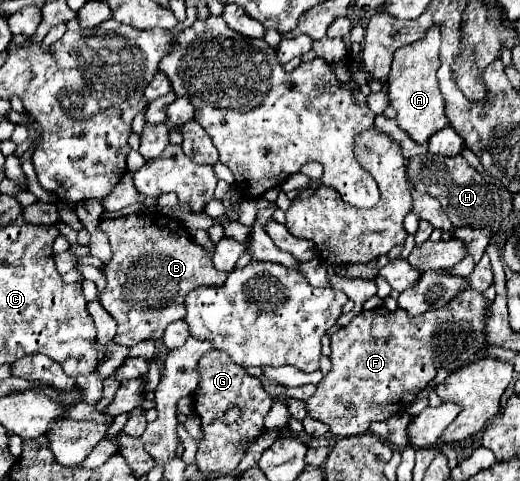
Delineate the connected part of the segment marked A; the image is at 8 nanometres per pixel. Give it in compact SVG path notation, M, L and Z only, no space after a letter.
M431 26L425 38L409 46L397 48L393 54L391 72L387 78L391 106L397 112L397 122L403 130L409 132L409 136L415 142L427 142L429 136L433 136L437 130L449 126L449 120L445 116L445 102L443 102L439 82L437 82L439 42L441 42L441 32L437 26Z

